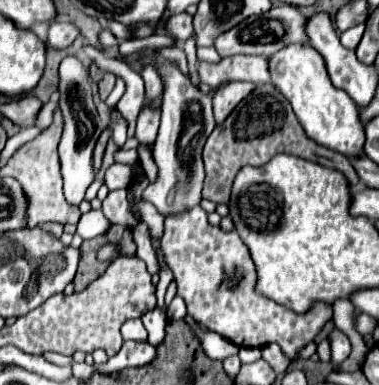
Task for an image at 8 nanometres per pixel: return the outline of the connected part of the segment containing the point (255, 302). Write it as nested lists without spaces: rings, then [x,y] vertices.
[[[195,205],[183,213],[165,217],[165,231],[161,237],[165,261],[171,267],[177,283],[177,293],[187,305],[187,313],[195,315],[209,331],[223,335],[239,347],[261,347],[267,343],[279,343],[289,359],[297,351],[315,339],[321,327],[333,317],[329,305],[315,305],[311,313],[291,313],[283,305],[253,291],[255,269],[249,257],[249,249],[235,231],[221,231],[207,221],[207,213]]]

